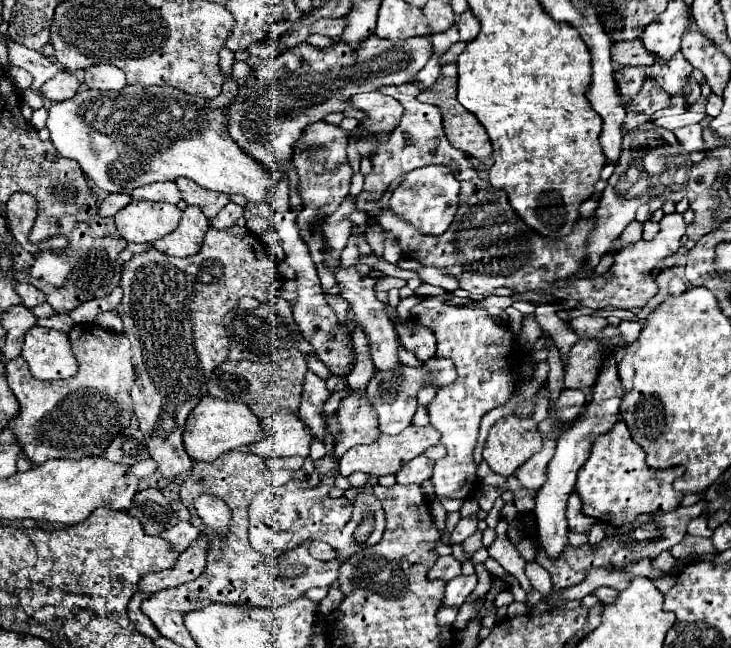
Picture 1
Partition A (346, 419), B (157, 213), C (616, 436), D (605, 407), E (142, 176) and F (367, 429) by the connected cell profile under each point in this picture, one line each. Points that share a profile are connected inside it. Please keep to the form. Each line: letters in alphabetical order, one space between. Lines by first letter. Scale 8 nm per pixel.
A F
B
C
D
E

